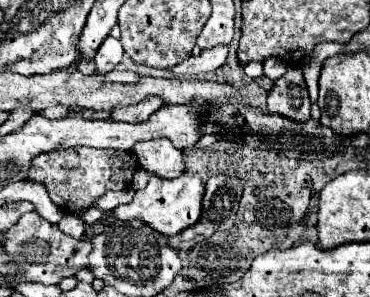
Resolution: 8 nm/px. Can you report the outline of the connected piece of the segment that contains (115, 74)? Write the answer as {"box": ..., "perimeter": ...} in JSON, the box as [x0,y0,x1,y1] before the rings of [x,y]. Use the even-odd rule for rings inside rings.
{"box":[103,69,141,83],"perimeter":[[[113,69],[103,75],[103,81],[107,81],[107,83],[139,83],[139,79],[141,79],[139,73],[119,71],[119,69]]]}

